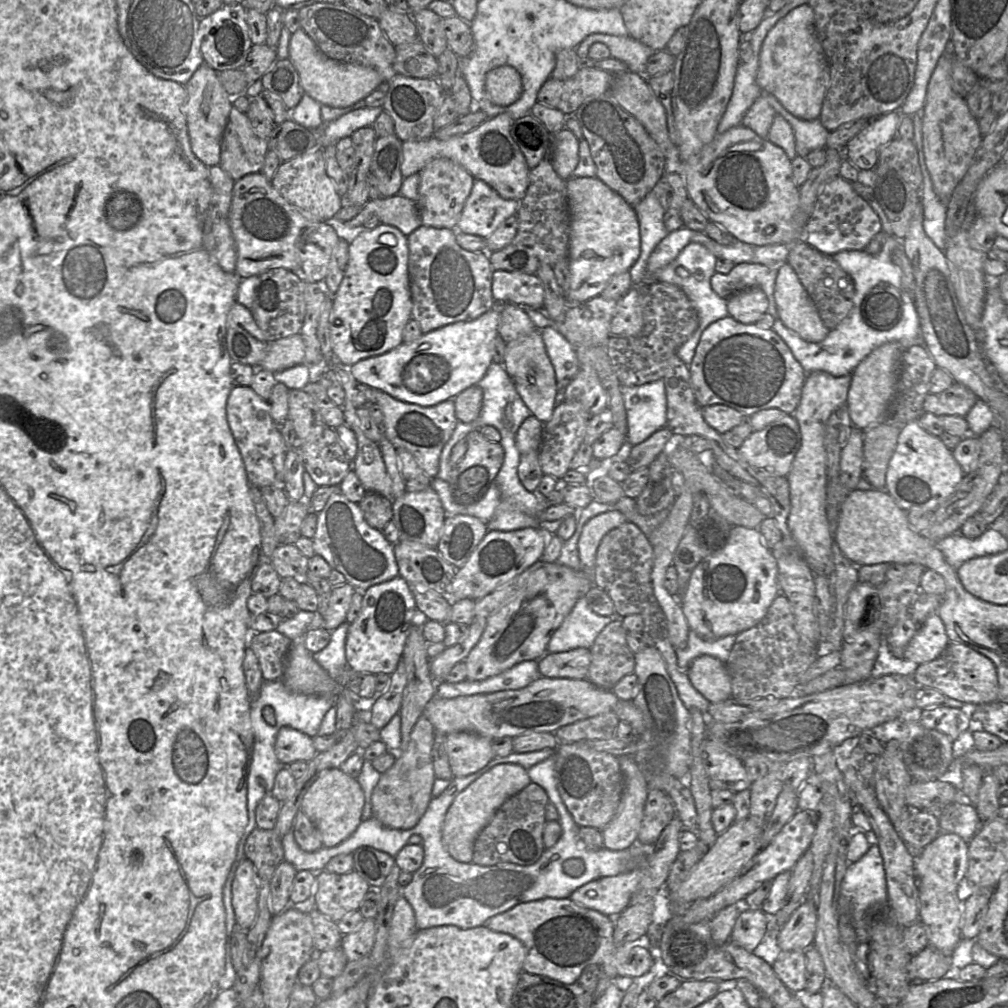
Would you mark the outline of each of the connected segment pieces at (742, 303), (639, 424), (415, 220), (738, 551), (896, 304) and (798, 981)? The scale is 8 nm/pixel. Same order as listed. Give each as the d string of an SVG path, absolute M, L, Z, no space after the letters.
M760 287L737 292L727 299L729 316L743 324L756 323L768 306L768 298Z
M659 379L639 386L621 386L627 413L627 447L636 446L667 426L665 383Z
M400 195L369 200L347 226L360 227L369 217L376 217L380 223L393 226L408 236L422 225L416 202Z
M733 526L722 549L703 559L693 570L681 607L688 625L705 640L716 640L724 636L737 636L756 626L779 592L777 583L778 567L772 550L764 544L758 528Z
M880 283L866 295L861 312L870 327L879 331L892 329L902 316L901 291L888 283Z
M781 951L772 968L780 981L792 992L805 989L806 956L803 951Z

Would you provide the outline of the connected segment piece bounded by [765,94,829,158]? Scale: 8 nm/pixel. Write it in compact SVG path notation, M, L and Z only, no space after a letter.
M765 94L766 100L777 114L784 117L791 125L795 135L795 148L798 156L805 157L813 150L825 149L829 131L819 118L802 120L787 111L771 94Z

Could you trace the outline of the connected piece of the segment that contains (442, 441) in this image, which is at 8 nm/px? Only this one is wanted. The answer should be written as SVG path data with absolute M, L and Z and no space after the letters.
M372 389L372 401L383 412L382 429L386 438L396 449L410 452L424 473L432 479L435 478L439 471L441 451L458 423L454 399L447 399L436 405L423 407L397 400L381 390Z

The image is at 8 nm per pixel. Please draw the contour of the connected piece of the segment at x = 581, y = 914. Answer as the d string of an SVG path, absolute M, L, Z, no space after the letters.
M544 898L520 903L491 917L483 926L507 933L522 942L525 947L524 972L547 976L564 984L574 983L590 964L612 965L619 976L632 978L648 977L655 968L652 948L646 942L616 946L613 940L614 918L583 907L570 898Z

